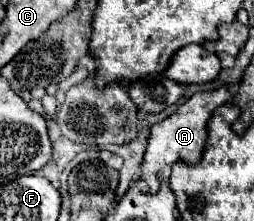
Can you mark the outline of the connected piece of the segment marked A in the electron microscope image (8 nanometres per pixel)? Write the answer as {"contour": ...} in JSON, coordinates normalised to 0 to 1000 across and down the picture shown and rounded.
{"contour":[[[894,380],[862,389],[839,416],[768,416],[665,534],[650,534],[642,552],[594,570],[594,615],[587,615],[587,652],[579,652],[579,688],[571,688],[563,787],[555,787],[555,805],[587,833],[594,869],[626,860],[618,778],[634,778],[650,751],[673,751],[697,724],[728,724],[728,733],[791,724],[791,697],[799,697],[799,670],[807,670],[807,633],[815,633],[815,552],[823,552],[839,498],[854,480],[894,471],[909,443],[917,443],[917,407]]]}

